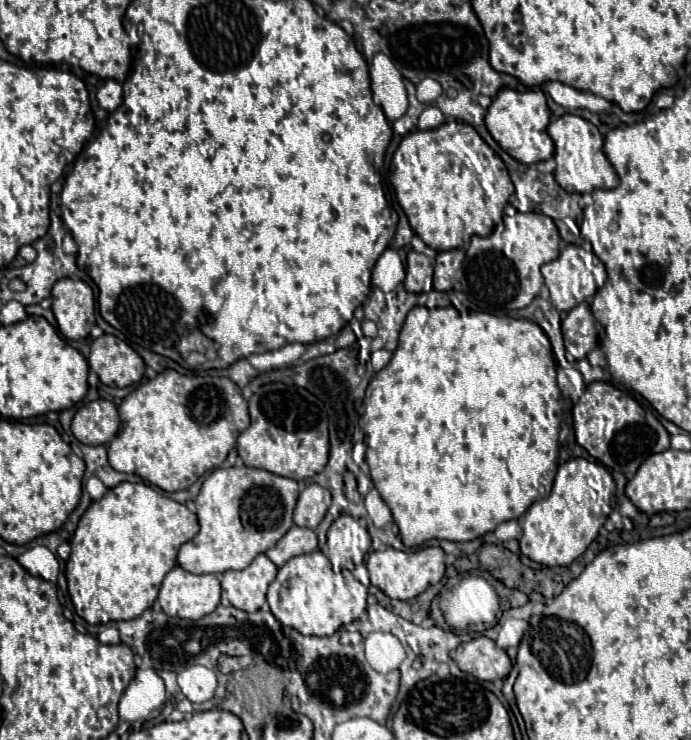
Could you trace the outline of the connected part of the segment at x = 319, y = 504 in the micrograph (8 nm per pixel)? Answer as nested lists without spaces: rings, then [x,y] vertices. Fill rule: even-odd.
[[[318,484],[306,486],[300,492],[300,498],[298,498],[298,504],[296,504],[294,524],[314,530],[322,522],[322,518],[326,516],[331,502],[331,494],[327,489],[318,486]]]

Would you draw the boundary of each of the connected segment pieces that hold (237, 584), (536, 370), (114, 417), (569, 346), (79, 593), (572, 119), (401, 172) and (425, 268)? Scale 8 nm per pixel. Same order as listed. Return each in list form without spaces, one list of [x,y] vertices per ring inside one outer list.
[[[258,554],[248,568],[222,574],[222,596],[234,608],[256,612],[266,602],[266,592],[276,572],[276,564],[266,554]]]
[[[453,305],[445,308],[424,308],[414,306],[400,332],[398,352],[370,382],[365,392],[365,412],[359,425],[364,432],[366,444],[365,460],[370,468],[374,488],[380,492],[382,500],[392,510],[394,522],[400,530],[404,546],[416,548],[426,540],[452,540],[466,542],[492,532],[498,524],[506,520],[520,518],[528,506],[540,498],[546,498],[552,490],[556,468],[558,468],[558,430],[560,430],[562,407],[561,392],[556,384],[556,362],[552,356],[552,346],[544,330],[532,320],[518,320],[509,316],[494,316],[486,312],[458,311]]]
[[[94,400],[84,404],[74,420],[72,420],[72,434],[82,444],[108,444],[120,428],[118,410],[110,400]]]
[[[586,302],[572,308],[562,320],[564,346],[574,356],[574,360],[586,358],[590,350],[598,346],[598,336],[594,328],[594,316]]]
[[[122,482],[116,488],[110,488],[104,498],[92,502],[92,506],[84,512],[74,538],[70,540],[72,554],[66,562],[66,580],[78,616],[92,626],[100,622],[108,624],[138,618],[152,606],[164,576],[176,566],[176,554],[180,546],[190,542],[198,530],[200,526],[194,512],[190,512],[184,504],[162,496],[151,485]]]
[[[564,114],[548,124],[548,134],[554,140],[554,160],[556,160],[554,178],[566,192],[586,194],[596,188],[610,190],[618,186],[618,176],[602,150],[604,138],[592,122],[584,120],[582,116]]]
[[[448,120],[444,126],[434,130],[412,130],[406,134],[392,156],[390,182],[412,230],[424,240],[426,246],[438,252],[468,248],[468,240],[472,236],[488,236],[492,228],[502,222],[503,210],[514,194],[514,184],[500,156],[478,136],[470,124],[458,120]]]
[[[408,252],[404,286],[414,294],[428,293],[433,289],[434,258],[422,252]]]

